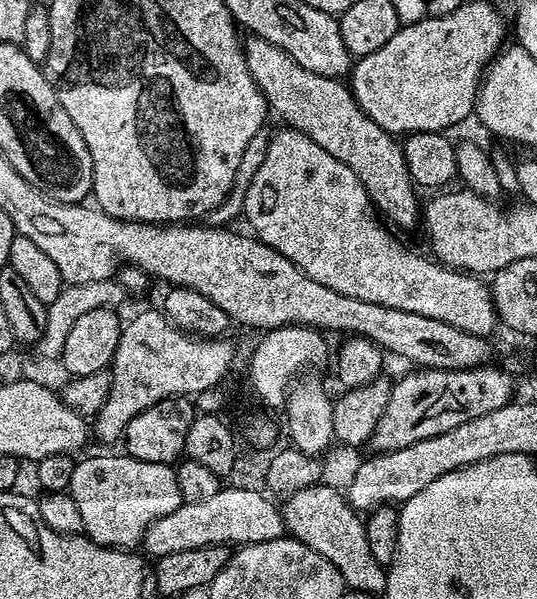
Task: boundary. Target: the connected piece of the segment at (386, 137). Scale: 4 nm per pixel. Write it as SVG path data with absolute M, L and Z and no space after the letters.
M247 35L244 40L244 51L248 70L252 74L256 86L264 94L273 115L275 112L280 119L286 120L282 122L289 127L312 138L312 142L316 142L316 146L320 146L320 150L328 150L328 154L332 154L332 158L340 158L340 162L344 162L344 166L348 166L348 170L352 170L352 174L356 174L356 178L360 178L360 182L366 187L366 193L370 196L371 205L387 221L390 219L398 228L414 228L417 224L419 227L420 200L418 204L418 196L414 193L416 185L410 178L410 171L402 153L402 145L391 133L376 126L376 122L372 122L372 118L368 118L368 114L364 114L364 110L356 102L354 93L350 91L349 87L341 79L333 76L321 76L312 70L304 70L304 66L300 66L300 62L292 59L287 52L272 46L272 42L259 36Z

